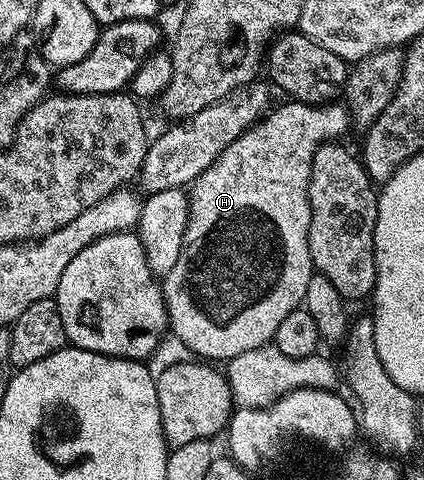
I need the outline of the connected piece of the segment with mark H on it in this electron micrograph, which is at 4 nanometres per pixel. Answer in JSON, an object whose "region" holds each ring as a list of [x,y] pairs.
{"region":[[[287,101],[284,105],[276,104],[266,115],[259,118],[244,131],[212,165],[196,179],[189,189],[187,202],[187,226],[183,232],[181,243],[181,255],[177,255],[177,263],[169,275],[162,278],[161,288],[163,302],[167,308],[167,323],[170,332],[185,347],[189,347],[196,358],[206,359],[211,363],[228,363],[237,355],[242,355],[262,345],[270,345],[274,342],[277,326],[285,320],[289,311],[300,308],[305,299],[305,291],[309,287],[309,279],[313,272],[311,256],[309,255],[309,219],[311,208],[309,207],[309,179],[311,178],[311,164],[317,147],[332,139],[339,139],[346,129],[349,129],[349,118],[346,108],[342,104],[319,103],[323,105],[306,105],[303,101]]]}

